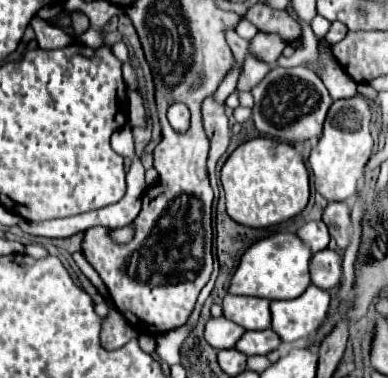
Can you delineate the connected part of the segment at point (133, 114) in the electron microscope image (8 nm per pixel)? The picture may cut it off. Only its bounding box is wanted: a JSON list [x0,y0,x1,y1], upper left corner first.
[128,91,146,125]

